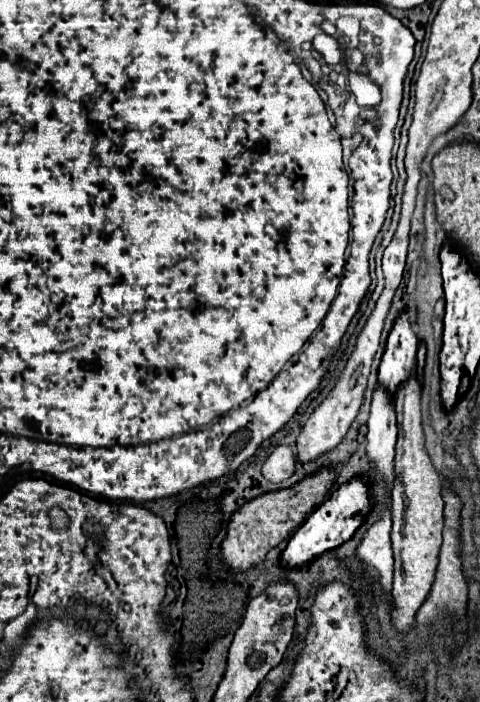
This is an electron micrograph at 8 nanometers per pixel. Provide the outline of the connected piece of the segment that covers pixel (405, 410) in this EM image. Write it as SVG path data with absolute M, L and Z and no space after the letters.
M412 371L410 379L404 381L396 391L396 415L398 415L398 443L396 443L396 481L392 489L392 551L394 551L394 611L392 623L398 631L406 631L416 617L416 611L428 597L428 591L434 583L434 573L438 565L438 553L442 545L444 529L444 501L442 487L436 469L430 463L430 457L424 451L424 435L420 425L420 381Z

